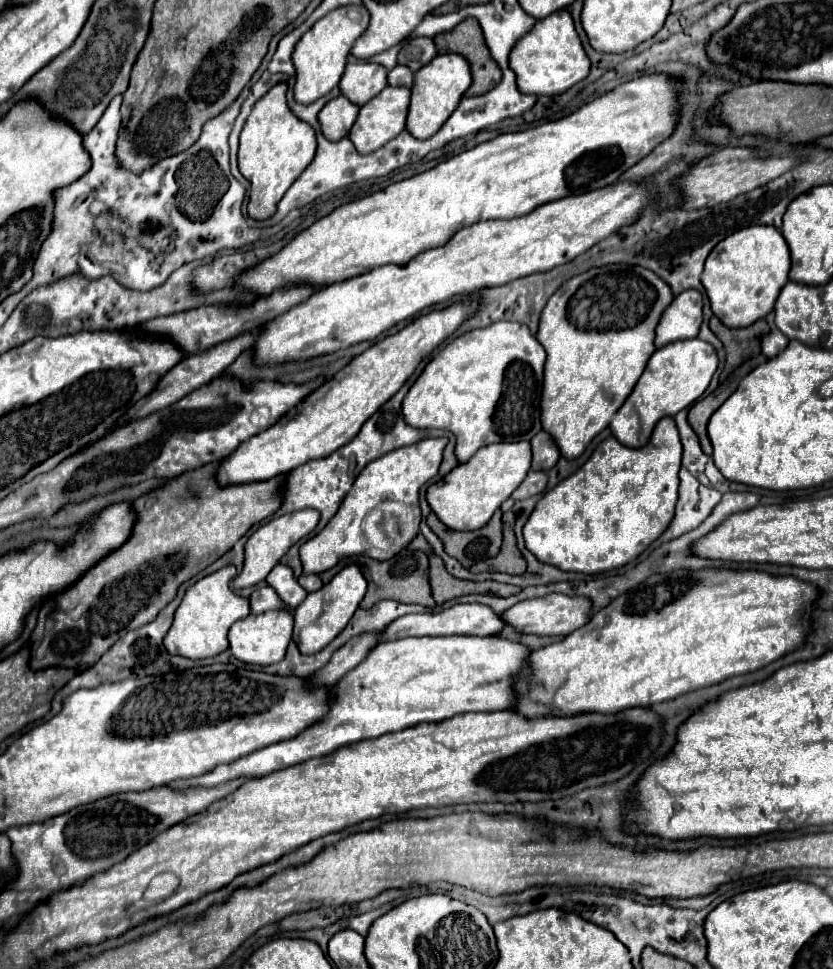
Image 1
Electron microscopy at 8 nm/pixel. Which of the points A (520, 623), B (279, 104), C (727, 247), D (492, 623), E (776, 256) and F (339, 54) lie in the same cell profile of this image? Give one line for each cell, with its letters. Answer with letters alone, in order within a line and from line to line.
A
B
C E
D
F

